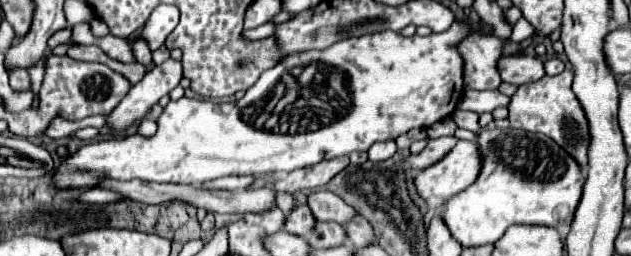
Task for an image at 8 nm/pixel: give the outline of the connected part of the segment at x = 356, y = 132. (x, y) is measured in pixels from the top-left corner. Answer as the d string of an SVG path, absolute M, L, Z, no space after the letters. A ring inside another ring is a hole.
M456 18L448 30L438 34L432 32L424 38L404 38L398 32L376 32L340 40L324 50L292 52L292 56L284 56L284 60L280 60L274 68L264 70L258 82L246 90L244 98L236 102L214 104L212 100L192 100L182 96L176 102L168 102L162 116L158 118L158 132L152 138L140 138L136 134L80 148L60 166L60 172L54 178L56 186L94 188L96 182L104 176L114 180L140 178L172 184L202 184L220 176L260 176L280 170L292 172L296 168L314 166L322 160L338 158L354 150L366 152L374 142L396 140L400 134L406 134L412 128L430 128L434 122L446 118L456 110L456 104L464 90L464 62L456 46L472 32L494 34L492 26L484 24L484 20L472 22L468 18ZM322 72L336 72L336 78L326 78ZM330 80L336 80L336 90L332 90ZM320 92L330 92L330 118L322 118L320 112L310 110L310 106L320 104L328 108L328 102L320 102Z

